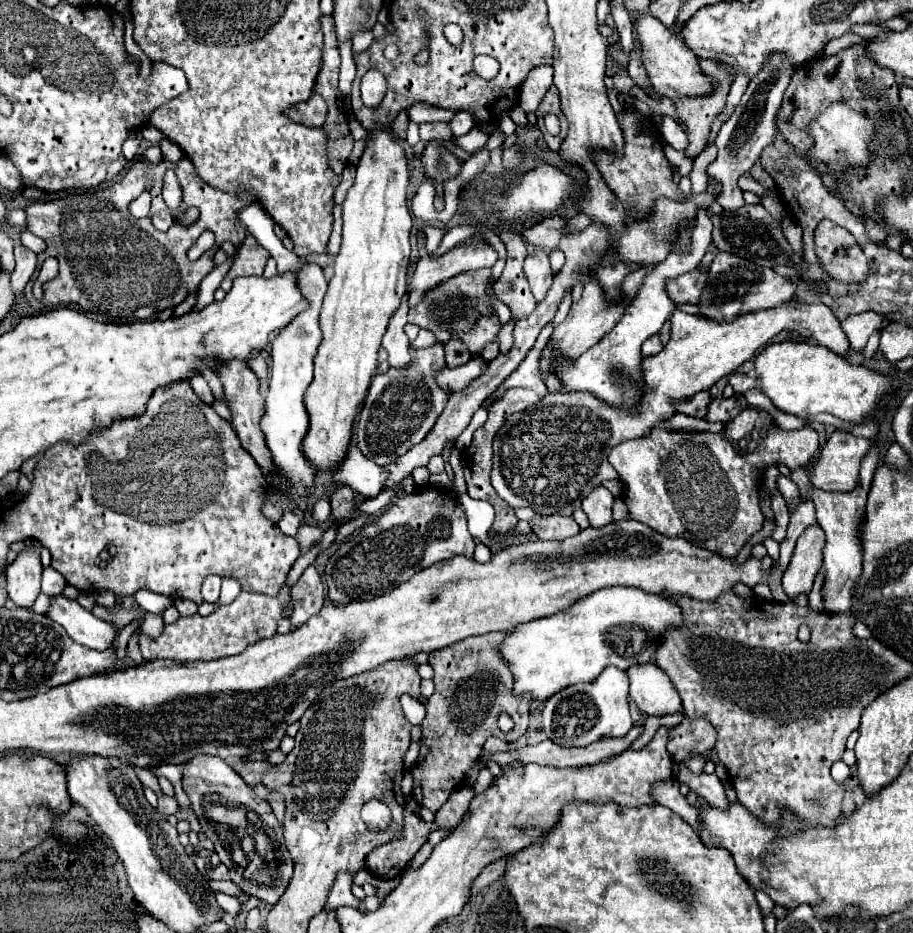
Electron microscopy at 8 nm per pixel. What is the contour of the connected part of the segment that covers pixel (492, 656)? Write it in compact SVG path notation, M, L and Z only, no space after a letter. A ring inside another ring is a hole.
M506 632L470 636L430 654L428 664L434 670L432 680L436 690L426 702L426 718L420 724L422 738L418 760L412 766L412 796L420 806L434 814L454 790L466 784L466 774L482 756L482 746L488 736L496 736L512 744L528 728L530 700L524 694L520 698L512 696L514 678L498 654L498 644L504 636ZM500 712L506 712L514 720L514 730L508 734L500 732L496 726Z

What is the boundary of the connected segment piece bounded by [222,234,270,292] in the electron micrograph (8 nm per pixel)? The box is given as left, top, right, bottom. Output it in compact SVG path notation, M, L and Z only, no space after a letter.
M246 236L246 240L242 242L242 246L238 248L236 260L228 272L228 276L222 282L222 290L228 292L232 288L234 278L238 276L262 276L266 260L270 258L270 254L254 240L254 236Z

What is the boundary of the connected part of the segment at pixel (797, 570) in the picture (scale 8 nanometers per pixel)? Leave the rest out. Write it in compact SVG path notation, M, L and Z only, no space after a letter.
M818 524L806 528L806 532L798 538L792 560L784 572L782 586L788 598L808 596L814 584L814 576L822 566L822 548L824 548L824 534Z

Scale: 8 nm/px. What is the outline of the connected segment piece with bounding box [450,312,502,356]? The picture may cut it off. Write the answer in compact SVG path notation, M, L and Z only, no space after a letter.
M494 312L490 316L480 316L478 324L474 324L474 328L470 328L470 332L464 332L462 336L458 336L458 332L450 332L450 336L460 340L460 342L464 342L468 352L472 356L477 356L482 354L482 348L486 344L498 340L500 328L502 328L502 324L498 324L498 316Z

